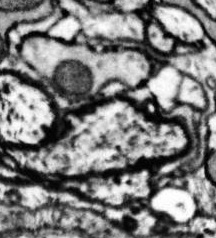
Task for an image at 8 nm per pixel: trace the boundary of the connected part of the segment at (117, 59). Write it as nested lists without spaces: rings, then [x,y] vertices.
[[[46,35],[26,37],[20,45],[20,55],[30,67],[34,67],[48,81],[52,81],[52,85],[56,85],[60,91],[82,95],[82,97],[94,97],[106,83],[114,80],[122,81],[128,87],[138,87],[150,77],[152,71],[152,63],[148,55],[140,49],[114,47],[99,52],[88,45],[62,43]]]

